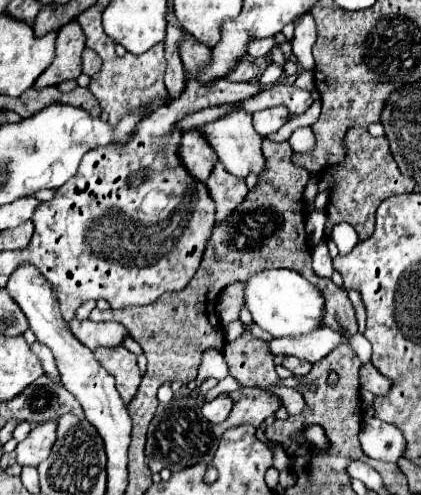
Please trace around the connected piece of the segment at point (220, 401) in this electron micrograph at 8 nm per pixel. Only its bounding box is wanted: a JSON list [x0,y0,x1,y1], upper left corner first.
[202,395,234,423]

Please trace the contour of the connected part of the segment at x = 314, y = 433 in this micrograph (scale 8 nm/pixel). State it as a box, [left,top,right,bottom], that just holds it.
[304,425,328,449]

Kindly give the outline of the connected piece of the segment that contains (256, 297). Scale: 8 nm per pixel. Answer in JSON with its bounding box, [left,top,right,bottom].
[244,269,324,337]

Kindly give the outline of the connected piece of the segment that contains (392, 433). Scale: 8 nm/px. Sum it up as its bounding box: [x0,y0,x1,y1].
[360,419,404,463]

